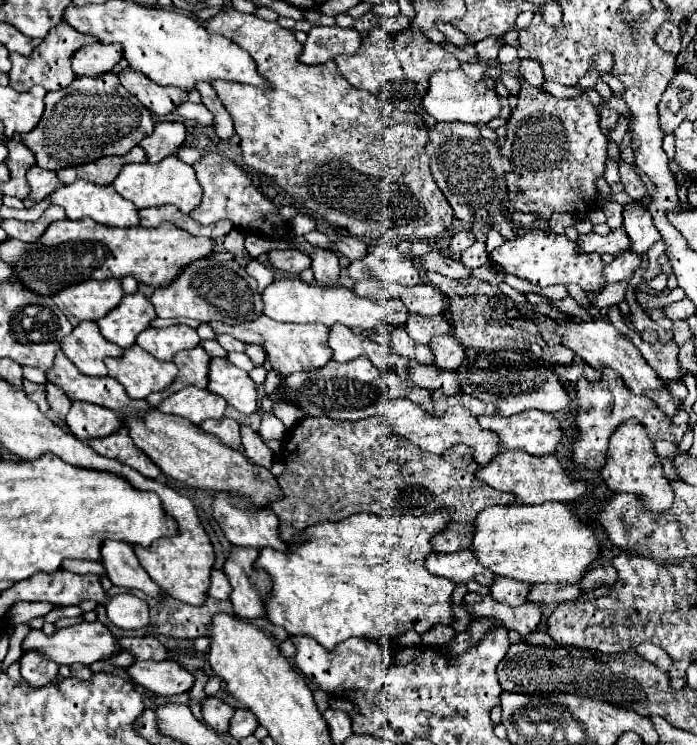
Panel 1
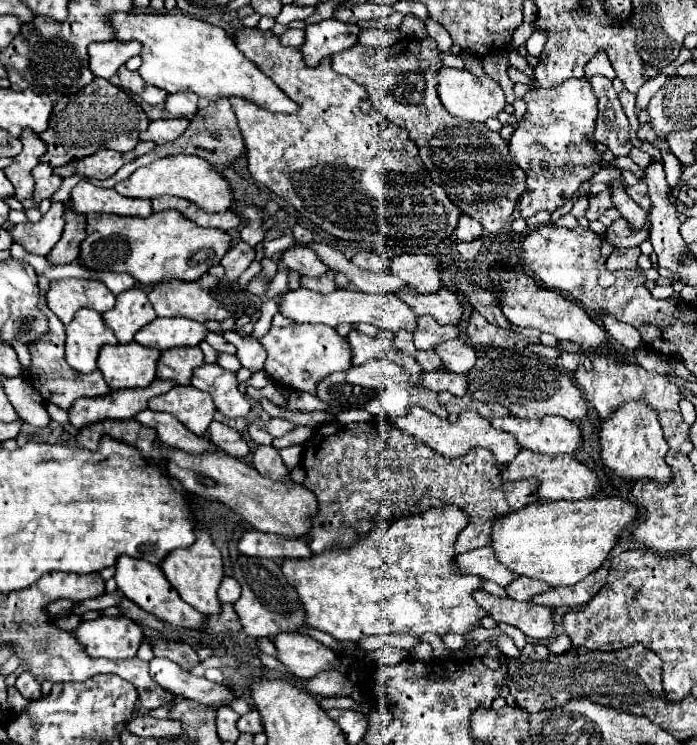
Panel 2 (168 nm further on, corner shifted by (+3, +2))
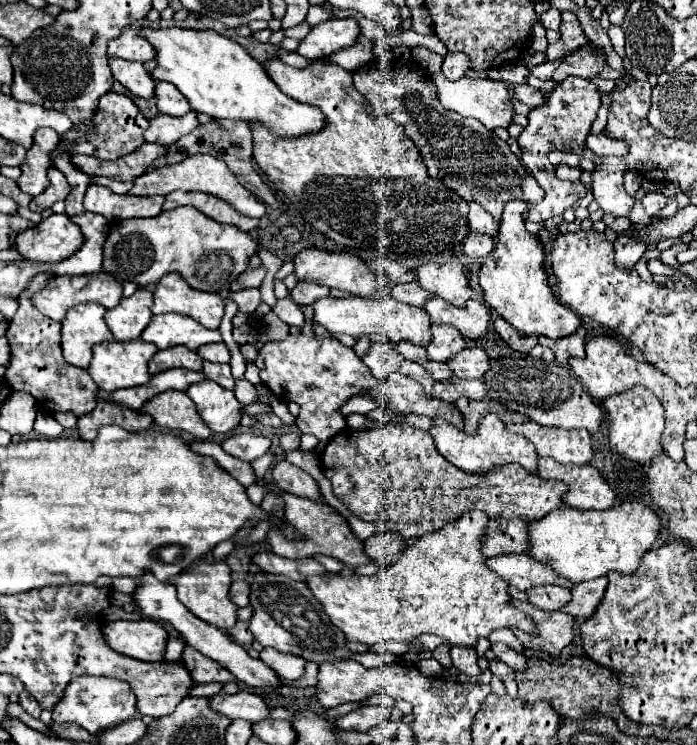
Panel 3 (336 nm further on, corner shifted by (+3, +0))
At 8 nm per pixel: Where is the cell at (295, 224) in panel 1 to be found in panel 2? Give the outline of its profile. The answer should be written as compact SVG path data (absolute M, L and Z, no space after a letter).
M286 234L280 236L280 238L274 238L274 240L264 242L264 256L270 258L274 254L280 254L280 252L288 250L292 246L292 242L294 242L294 238L292 236L286 236Z

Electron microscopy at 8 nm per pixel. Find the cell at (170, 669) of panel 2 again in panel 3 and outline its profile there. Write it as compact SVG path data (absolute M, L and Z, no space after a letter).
M236 692L236 694L214 694L208 698L210 708L228 716L228 718L242 718L248 722L260 722L268 718L268 708L262 700L262 696L258 694L250 694L250 692Z

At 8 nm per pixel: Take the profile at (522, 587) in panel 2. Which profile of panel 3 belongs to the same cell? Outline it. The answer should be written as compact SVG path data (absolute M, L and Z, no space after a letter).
M542 584L542 586L532 586L526 590L528 602L542 608L542 610L560 610L564 602L570 598L570 590L556 586L556 584Z

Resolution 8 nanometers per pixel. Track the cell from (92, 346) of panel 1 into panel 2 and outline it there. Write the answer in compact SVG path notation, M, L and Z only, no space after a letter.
M92 308L78 310L66 326L66 362L78 372L94 372L98 352L104 344L118 344L118 340L104 326L102 314Z

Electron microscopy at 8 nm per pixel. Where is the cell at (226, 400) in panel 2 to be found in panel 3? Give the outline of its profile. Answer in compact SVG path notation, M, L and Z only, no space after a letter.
M212 380L196 382L186 392L204 422L214 432L230 432L240 424L240 402L236 400L234 392L224 390L220 384Z

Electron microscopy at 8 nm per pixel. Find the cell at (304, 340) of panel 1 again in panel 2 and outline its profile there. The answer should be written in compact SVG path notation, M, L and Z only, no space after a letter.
M296 324L286 328L272 326L270 332L262 338L262 346L268 352L264 362L266 374L282 388L310 392L312 396L316 396L316 384L324 376L352 368L352 350L348 340L324 324Z

